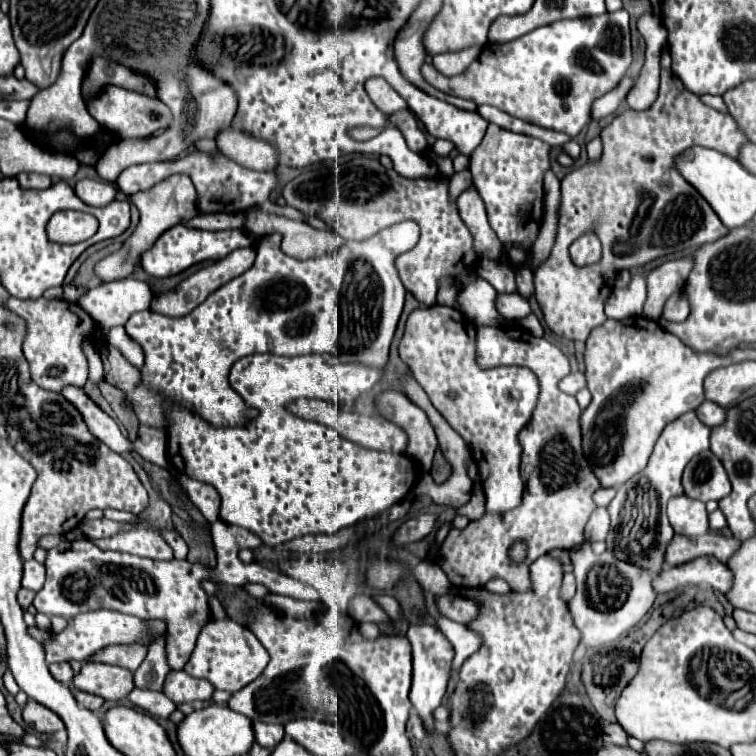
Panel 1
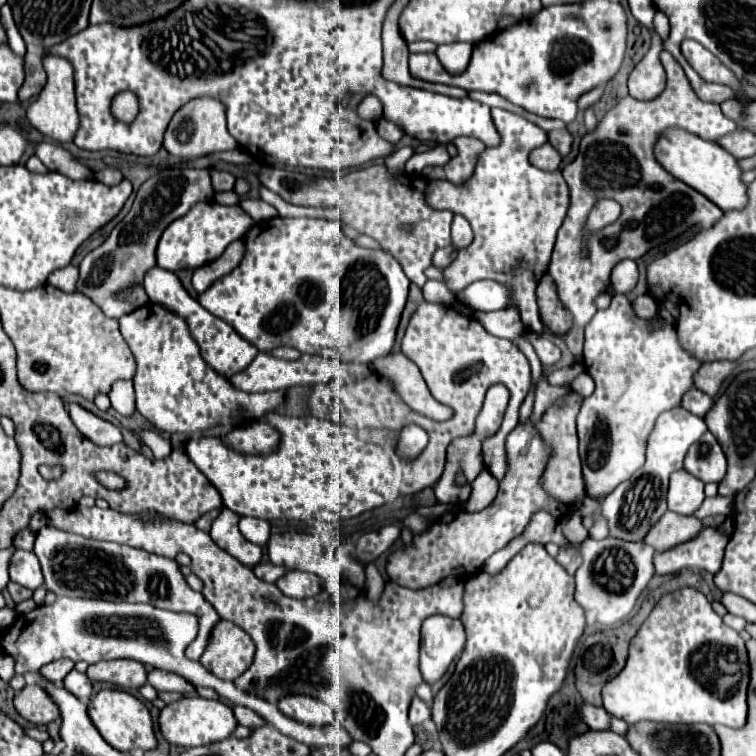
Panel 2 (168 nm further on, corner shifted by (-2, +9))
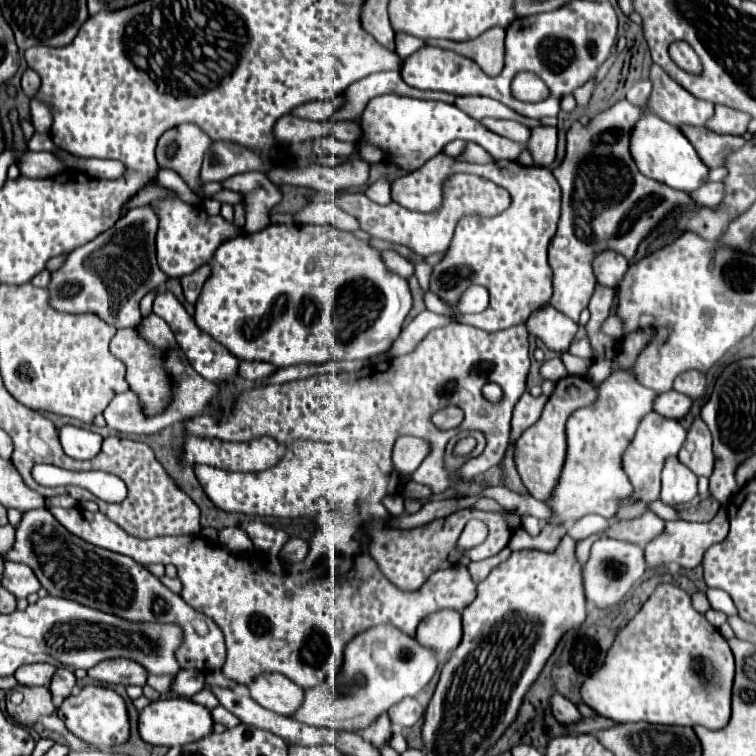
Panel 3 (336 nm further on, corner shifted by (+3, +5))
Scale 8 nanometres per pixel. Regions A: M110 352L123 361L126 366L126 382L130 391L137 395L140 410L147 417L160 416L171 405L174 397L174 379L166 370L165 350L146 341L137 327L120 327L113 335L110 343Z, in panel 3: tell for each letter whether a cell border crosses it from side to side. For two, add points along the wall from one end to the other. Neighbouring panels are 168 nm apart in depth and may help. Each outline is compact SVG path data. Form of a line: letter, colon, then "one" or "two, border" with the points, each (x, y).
A: one

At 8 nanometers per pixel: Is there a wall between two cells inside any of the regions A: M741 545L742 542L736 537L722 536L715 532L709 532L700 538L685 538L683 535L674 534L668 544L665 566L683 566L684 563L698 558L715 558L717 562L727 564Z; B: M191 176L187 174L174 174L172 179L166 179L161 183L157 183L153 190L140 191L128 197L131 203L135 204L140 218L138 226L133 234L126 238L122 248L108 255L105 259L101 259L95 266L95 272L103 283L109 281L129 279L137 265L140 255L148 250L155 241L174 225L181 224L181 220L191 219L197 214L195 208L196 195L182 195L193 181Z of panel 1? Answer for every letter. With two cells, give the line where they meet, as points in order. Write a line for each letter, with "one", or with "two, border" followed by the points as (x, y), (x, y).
A: one
B: one

